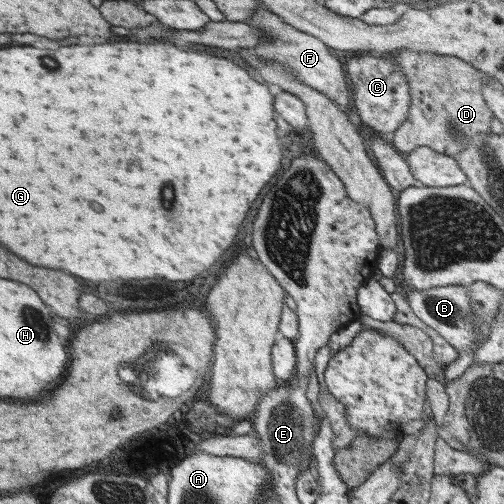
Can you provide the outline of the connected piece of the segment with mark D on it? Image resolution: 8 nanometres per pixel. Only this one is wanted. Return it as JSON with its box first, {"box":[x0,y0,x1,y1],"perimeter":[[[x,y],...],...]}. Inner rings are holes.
{"box":[388,50,492,157],"perimeter":[[[408,50],[399,51],[393,64],[400,67],[411,84],[408,116],[388,137],[396,151],[408,154],[417,147],[429,147],[439,154],[453,157],[468,145],[470,136],[492,134],[489,128],[492,110],[481,91],[485,75],[476,67],[453,55]]]}

